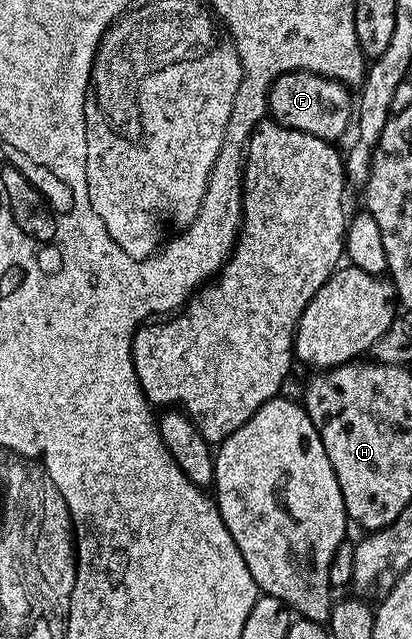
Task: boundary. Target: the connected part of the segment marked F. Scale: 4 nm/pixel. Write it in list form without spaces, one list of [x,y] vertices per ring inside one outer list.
[[[288,71],[284,75],[279,75],[272,82],[271,89],[268,90],[268,115],[276,123],[283,127],[298,129],[302,133],[310,133],[319,139],[337,141],[344,134],[349,134],[350,124],[354,119],[354,95],[352,95],[345,84],[339,83],[337,79],[328,79],[325,75],[315,75],[313,71]]]

